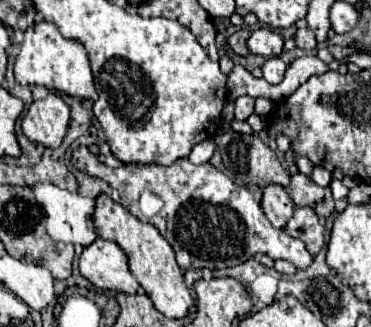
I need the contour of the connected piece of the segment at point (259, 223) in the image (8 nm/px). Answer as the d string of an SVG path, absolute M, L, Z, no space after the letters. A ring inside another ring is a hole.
M85 146L77 148L71 160L81 172L97 176L105 180L113 190L117 190L123 198L123 206L131 214L153 224L161 232L161 236L173 246L177 264L183 270L195 266L223 270L241 264L255 254L273 254L273 260L283 258L301 270L311 266L313 262L313 256L301 240L289 236L285 230L277 230L271 226L259 202L247 188L237 186L231 178L227 178L211 164L195 166L187 158L183 158L171 166L125 164L119 168L109 168ZM145 190L157 194L165 202L161 212L151 218L143 218L143 214L139 212L139 196Z

